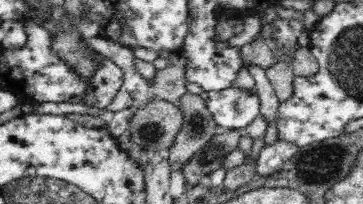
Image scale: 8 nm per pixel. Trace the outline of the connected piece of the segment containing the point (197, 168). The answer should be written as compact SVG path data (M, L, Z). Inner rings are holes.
M238 129L214 133L207 144L182 166L181 172L186 177L186 183L197 185L202 176L222 167L226 156L238 148L239 142Z

